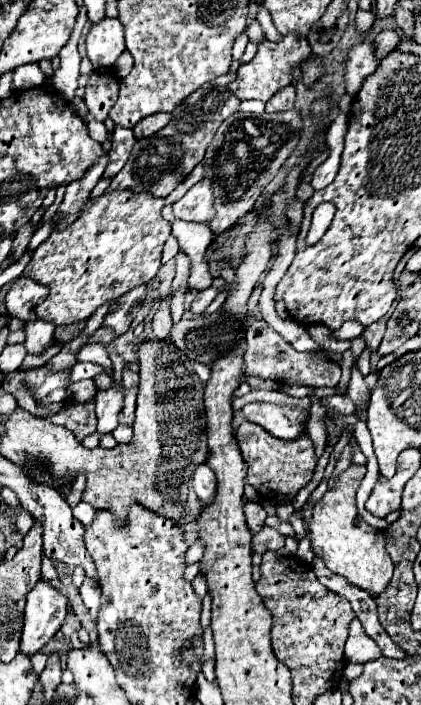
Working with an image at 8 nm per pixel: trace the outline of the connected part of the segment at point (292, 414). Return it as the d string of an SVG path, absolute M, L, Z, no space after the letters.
M250 402L242 408L242 414L246 416L248 422L260 424L272 436L284 440L294 440L304 430L306 422L306 414L300 408L276 406L266 402Z

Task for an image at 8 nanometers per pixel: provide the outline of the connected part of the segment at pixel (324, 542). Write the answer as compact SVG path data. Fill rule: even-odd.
M350 464L348 470L338 474L334 488L328 488L312 510L312 518L308 522L308 538L314 556L322 558L328 570L344 576L358 588L372 590L372 596L376 596L386 588L388 578L392 578L392 560L384 550L382 530L366 524L356 510L356 488L360 486L364 474L366 466L362 464Z

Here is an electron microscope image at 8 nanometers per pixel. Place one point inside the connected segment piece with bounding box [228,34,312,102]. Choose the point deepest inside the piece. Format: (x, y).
(271, 69)

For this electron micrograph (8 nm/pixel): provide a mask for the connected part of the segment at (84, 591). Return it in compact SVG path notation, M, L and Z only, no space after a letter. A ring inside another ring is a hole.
M88 576L84 578L82 586L80 586L80 596L84 600L84 606L88 608L92 620L96 622L98 620L98 612L100 612L100 586L96 580L90 580Z

